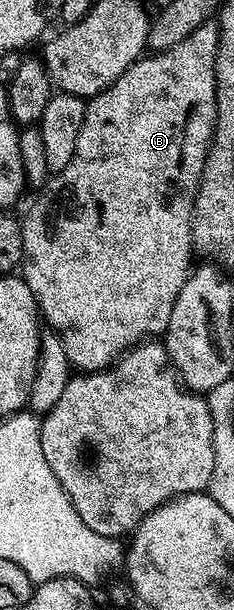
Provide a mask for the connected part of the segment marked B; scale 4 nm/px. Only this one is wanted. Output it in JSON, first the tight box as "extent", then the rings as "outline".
{"extent":[20,21,218,373],"outline":[[[211,21],[200,25],[200,29],[196,29],[196,33],[192,33],[192,37],[188,37],[184,41],[180,41],[180,45],[174,45],[172,49],[167,51],[159,51],[157,53],[147,54],[141,59],[137,59],[128,69],[124,69],[124,73],[120,73],[118,78],[111,87],[104,89],[86,104],[86,112],[84,113],[84,121],[80,125],[80,137],[76,137],[76,153],[72,153],[72,161],[68,161],[68,165],[64,165],[64,169],[57,172],[41,188],[38,200],[30,207],[26,219],[21,220],[22,240],[24,241],[24,253],[22,254],[22,266],[20,268],[20,277],[28,285],[28,289],[32,289],[34,299],[38,303],[38,309],[41,318],[50,325],[49,330],[53,334],[60,337],[60,341],[64,341],[64,353],[68,353],[68,361],[71,368],[77,369],[82,373],[93,373],[95,371],[105,371],[115,361],[122,358],[131,347],[137,347],[147,337],[158,337],[165,332],[168,321],[172,317],[172,305],[176,305],[176,297],[180,297],[180,289],[184,289],[186,279],[192,270],[192,262],[190,263],[190,255],[195,254],[194,242],[192,241],[192,229],[190,222],[192,221],[192,213],[194,212],[194,202],[196,201],[196,193],[200,185],[200,177],[204,173],[204,161],[206,154],[210,148],[210,138],[214,135],[214,122],[216,121],[216,53],[218,52],[218,25],[217,22]]]}

